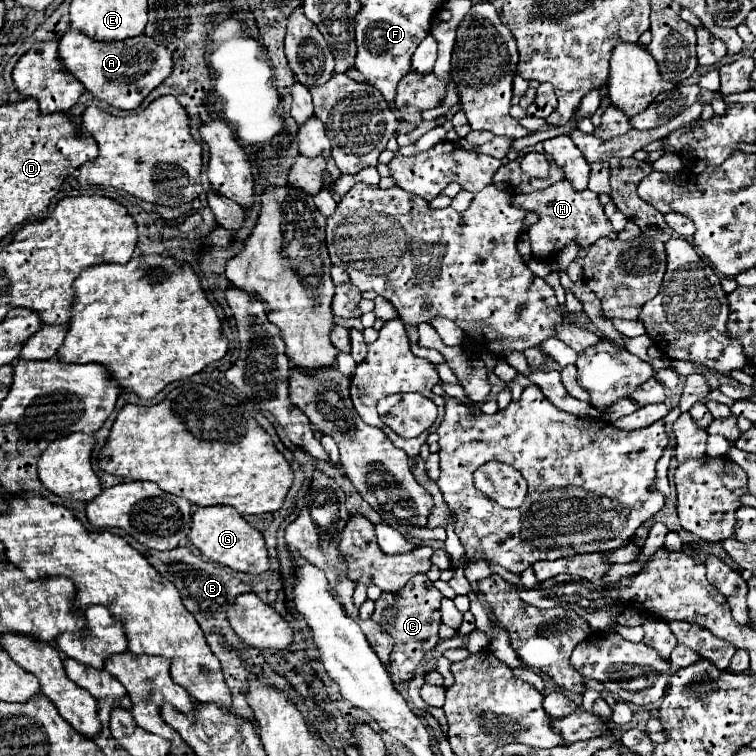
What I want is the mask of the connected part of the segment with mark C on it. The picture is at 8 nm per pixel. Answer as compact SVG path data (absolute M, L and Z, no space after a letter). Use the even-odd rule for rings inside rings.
M426 575L412 577L400 591L396 593L382 593L382 597L376 601L376 609L372 613L372 619L388 631L394 639L394 651L392 651L392 663L390 663L390 677L396 685L406 683L414 677L414 671L418 663L424 659L424 655L436 647L438 643L438 627L440 627L440 601L444 595L434 587L434 583Z

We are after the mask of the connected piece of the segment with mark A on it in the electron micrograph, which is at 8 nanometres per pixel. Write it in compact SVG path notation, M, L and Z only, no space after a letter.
M68 29L60 39L60 61L84 87L102 103L118 109L136 109L144 97L154 91L174 69L172 53L162 43L156 43L148 35L138 35L124 41L94 41L80 35L76 29Z

